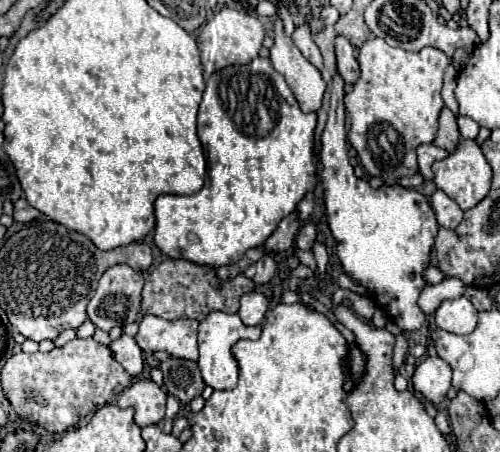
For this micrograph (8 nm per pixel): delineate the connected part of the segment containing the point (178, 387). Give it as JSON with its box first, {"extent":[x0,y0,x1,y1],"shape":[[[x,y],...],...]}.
{"extent":[160,358,204,404],"shape":[[[168,358],[160,364],[164,374],[164,386],[168,394],[176,396],[180,402],[188,404],[192,398],[200,396],[204,390],[204,380],[200,376],[198,364],[182,358]]]}

